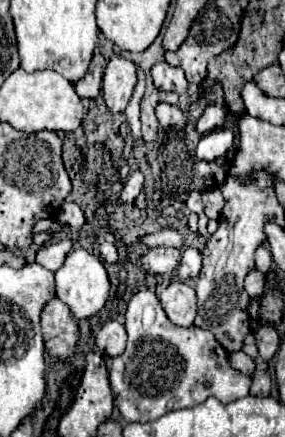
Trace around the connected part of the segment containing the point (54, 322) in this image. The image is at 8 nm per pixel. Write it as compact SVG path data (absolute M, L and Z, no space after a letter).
M51 298L41 312L41 330L49 356L57 360L71 360L79 342L79 326L67 304Z

